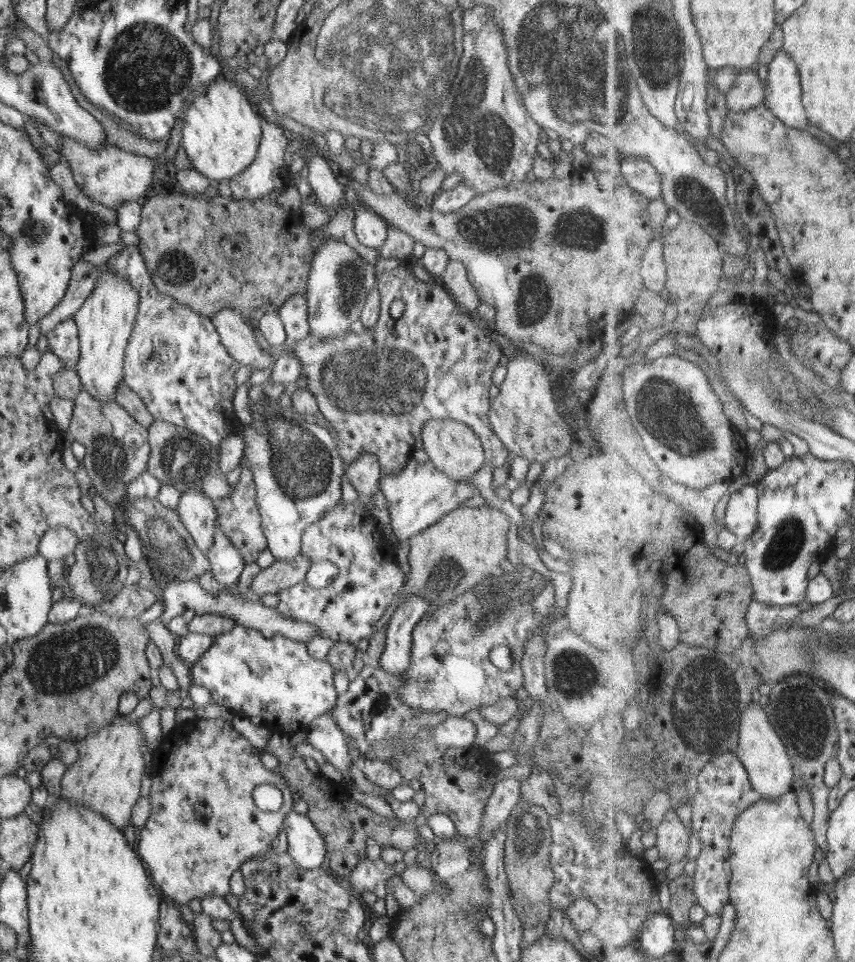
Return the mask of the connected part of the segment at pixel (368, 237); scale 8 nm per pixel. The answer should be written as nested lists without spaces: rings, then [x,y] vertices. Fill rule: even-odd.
[[[357,205],[354,211],[354,241],[379,249],[387,239],[388,222],[381,215],[363,205]]]

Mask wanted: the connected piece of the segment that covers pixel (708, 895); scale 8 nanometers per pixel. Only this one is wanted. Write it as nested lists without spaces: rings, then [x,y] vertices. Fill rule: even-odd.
[[[738,752],[724,753],[715,758],[698,775],[698,792],[692,798],[693,830],[695,836],[702,843],[701,855],[697,859],[697,870],[693,879],[695,892],[699,903],[704,905],[712,915],[723,916],[726,907],[732,901],[732,880],[734,868],[731,856],[733,851],[733,837],[740,815],[768,796],[756,790],[751,773]]]

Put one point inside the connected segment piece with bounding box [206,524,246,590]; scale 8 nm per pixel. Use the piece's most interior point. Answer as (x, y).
(227, 563)

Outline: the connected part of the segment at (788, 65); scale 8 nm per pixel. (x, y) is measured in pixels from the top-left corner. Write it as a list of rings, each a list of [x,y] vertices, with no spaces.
[[[784,47],[770,64],[765,102],[782,120],[802,130],[812,124],[804,98],[803,73]]]

